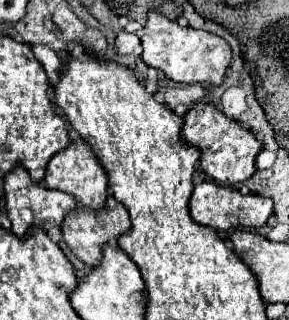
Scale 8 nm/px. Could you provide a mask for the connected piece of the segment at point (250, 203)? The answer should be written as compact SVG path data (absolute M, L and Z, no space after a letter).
M204 181L194 187L194 193L190 197L190 215L196 223L212 227L214 231L232 231L236 227L264 227L272 215L272 199L262 195L242 195L232 187Z

